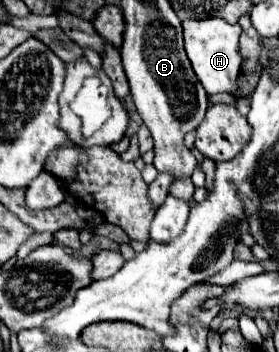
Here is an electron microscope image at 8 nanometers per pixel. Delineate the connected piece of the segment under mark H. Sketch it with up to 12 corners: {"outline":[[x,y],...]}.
{"outline":[[184,21],[184,49],[208,95],[238,97],[240,25]]}

